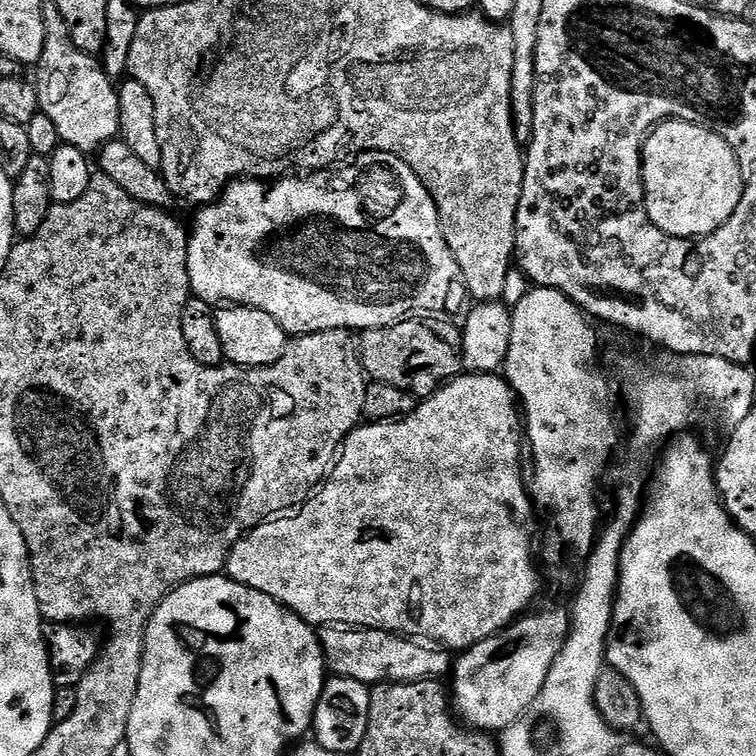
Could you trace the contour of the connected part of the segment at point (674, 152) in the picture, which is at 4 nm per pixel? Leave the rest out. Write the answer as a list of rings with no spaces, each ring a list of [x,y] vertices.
[[[665,120],[657,124],[644,140],[641,160],[648,220],[663,233],[684,239],[701,239],[724,225],[738,208],[744,193],[744,179],[736,152],[720,135],[700,124],[688,120]]]

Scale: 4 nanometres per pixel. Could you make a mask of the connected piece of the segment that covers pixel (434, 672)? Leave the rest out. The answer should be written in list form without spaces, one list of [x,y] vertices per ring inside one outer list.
[[[325,624],[319,629],[320,645],[324,651],[324,663],[332,676],[354,678],[369,686],[383,686],[389,682],[405,684],[411,680],[444,678],[449,675],[454,660],[443,647],[429,646],[424,642],[394,632],[383,632],[377,628],[354,628],[346,624]]]

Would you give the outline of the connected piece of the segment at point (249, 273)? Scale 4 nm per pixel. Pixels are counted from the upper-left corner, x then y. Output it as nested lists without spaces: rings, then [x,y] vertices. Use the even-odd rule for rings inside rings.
[[[361,152],[351,164],[352,168],[344,168],[341,172],[316,170],[311,174],[304,174],[308,176],[288,176],[285,180],[276,178],[271,182],[251,178],[233,180],[220,195],[220,199],[213,204],[203,205],[197,211],[200,213],[197,214],[196,221],[190,224],[188,273],[192,296],[213,306],[223,302],[228,306],[262,310],[270,314],[270,318],[274,318],[274,322],[278,322],[278,326],[282,326],[282,330],[292,338],[339,328],[349,330],[386,328],[389,324],[395,324],[396,321],[411,317],[413,314],[452,314],[448,312],[460,311],[463,313],[470,304],[466,278],[450,246],[446,246],[446,238],[440,225],[440,212],[436,208],[436,203],[432,201],[428,187],[421,182],[418,174],[414,174],[414,170],[410,170],[410,166],[406,166],[406,162],[402,162],[402,158],[389,152]]]

